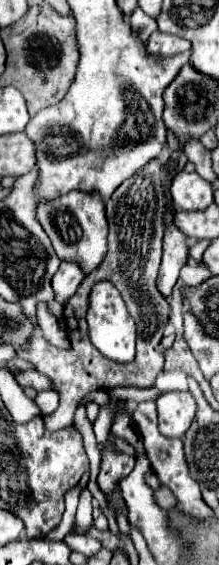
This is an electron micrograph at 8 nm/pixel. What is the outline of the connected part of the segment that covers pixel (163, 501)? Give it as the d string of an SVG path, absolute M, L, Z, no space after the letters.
M165 486L157 488L153 496L155 496L155 502L159 504L159 508L163 508L163 510L169 510L169 508L173 508L173 506L175 506L175 496L173 496L173 494L171 494L171 490L169 490L169 488L165 488Z

